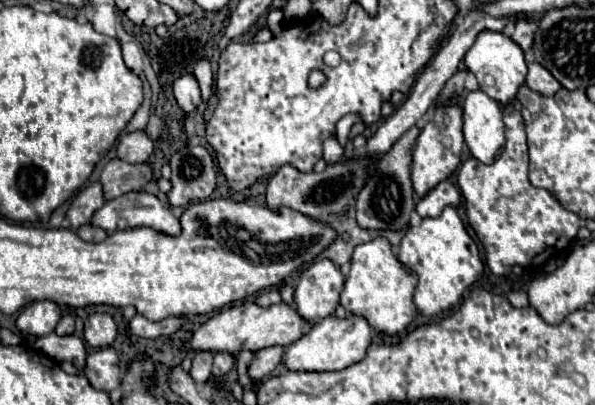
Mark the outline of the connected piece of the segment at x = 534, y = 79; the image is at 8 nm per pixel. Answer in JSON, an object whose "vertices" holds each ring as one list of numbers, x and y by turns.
{"vertices":[[529,63,525,85,541,95,555,95,561,89,561,83,539,63]]}

